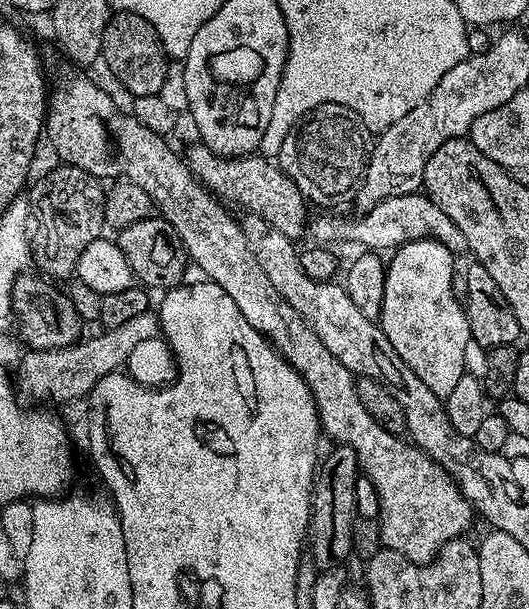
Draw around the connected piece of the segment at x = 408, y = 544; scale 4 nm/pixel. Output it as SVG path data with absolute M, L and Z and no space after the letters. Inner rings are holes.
M80 77L70 82L66 91L51 94L47 104L44 135L58 155L59 162L80 167L101 181L110 177L109 179L136 183L136 187L140 187L140 191L150 197L153 208L160 216L172 223L187 258L193 264L195 261L206 272L203 274L209 280L224 287L224 291L232 295L232 303L240 307L240 315L244 315L244 319L248 319L252 327L256 327L256 331L260 331L260 335L264 335L274 350L302 376L316 403L321 432L325 436L327 433L331 442L347 445L356 453L361 476L370 480L370 485L378 496L376 520L385 548L404 555L417 565L429 565L448 542L459 540L465 534L462 532L476 521L476 514L474 506L459 491L458 484L447 475L444 466L437 465L423 449L397 433L389 433L379 421L368 415L368 411L360 403L360 397L356 395L355 374L350 373L348 367L344 367L344 363L340 363L340 359L336 359L336 355L332 355L332 351L324 347L324 343L320 343L316 331L312 331L312 327L308 327L308 323L304 323L304 319L292 307L292 303L288 303L284 295L280 295L280 291L272 287L268 275L264 275L260 263L256 263L256 255L252 255L248 242L244 239L241 224L236 217L234 221L233 215L226 210L229 208L202 184L195 170L170 150L163 134L146 129L125 108L122 110L120 106L114 105L113 99L100 86L86 77Z

